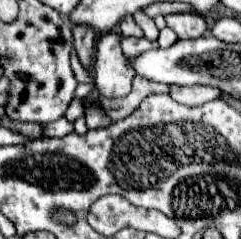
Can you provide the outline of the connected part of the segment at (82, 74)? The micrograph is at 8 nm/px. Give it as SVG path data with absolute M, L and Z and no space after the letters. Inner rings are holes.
M73 49L70 55L70 62L75 77L79 83L93 83L94 74L83 68L82 64L79 61L76 51Z

